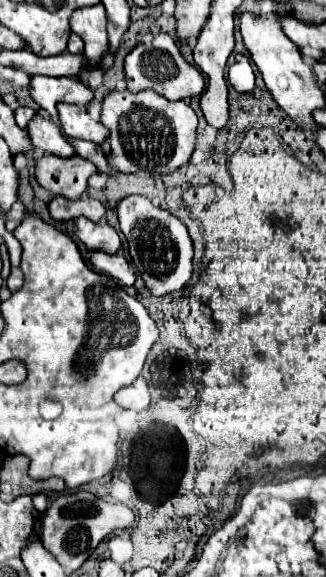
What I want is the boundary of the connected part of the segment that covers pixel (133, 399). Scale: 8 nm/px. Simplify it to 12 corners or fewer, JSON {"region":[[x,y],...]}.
{"region":[[141,375],[131,387],[119,389],[115,401],[123,409],[145,411],[149,385]]}

